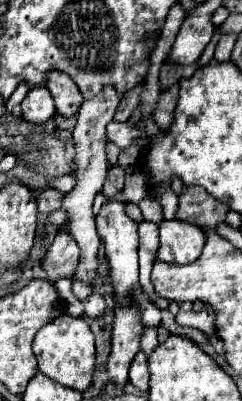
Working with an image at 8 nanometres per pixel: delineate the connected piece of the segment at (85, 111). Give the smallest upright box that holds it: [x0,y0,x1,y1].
[56,86,122,284]

